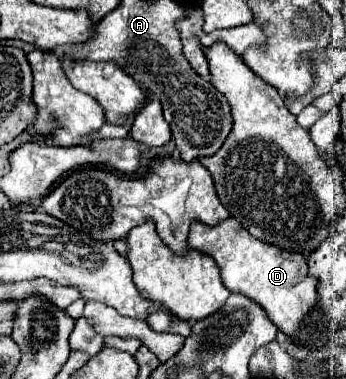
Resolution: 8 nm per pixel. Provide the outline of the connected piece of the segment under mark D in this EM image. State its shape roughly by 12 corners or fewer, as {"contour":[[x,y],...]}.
{"contour":[[232,216],[194,222],[230,292],[290,338],[316,304],[302,254],[250,236]]}

